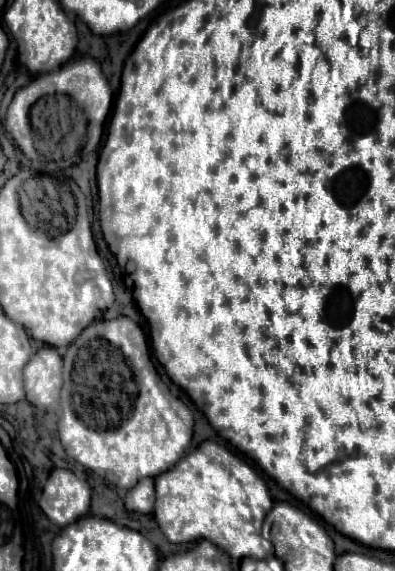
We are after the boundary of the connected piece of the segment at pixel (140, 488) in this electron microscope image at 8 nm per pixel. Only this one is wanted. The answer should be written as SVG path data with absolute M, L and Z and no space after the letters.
M143 478L125 496L125 508L129 512L151 514L153 512L153 478Z

